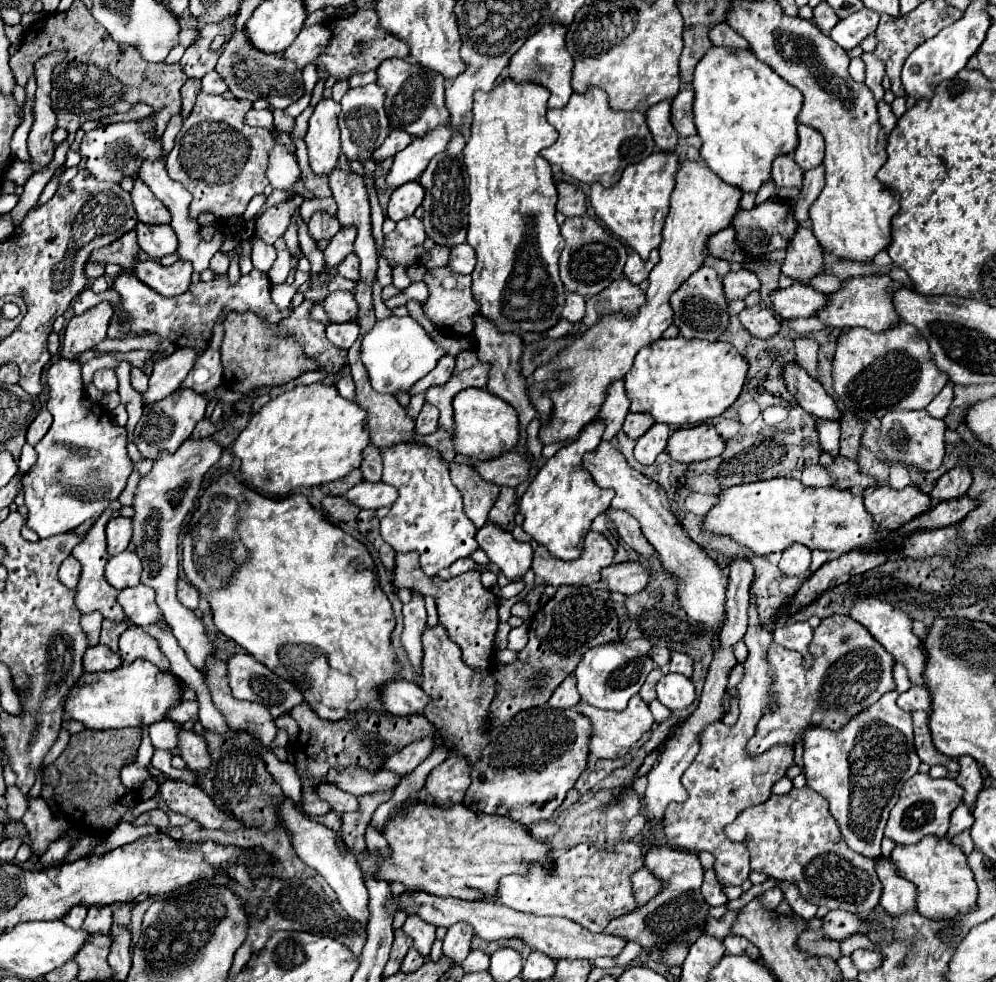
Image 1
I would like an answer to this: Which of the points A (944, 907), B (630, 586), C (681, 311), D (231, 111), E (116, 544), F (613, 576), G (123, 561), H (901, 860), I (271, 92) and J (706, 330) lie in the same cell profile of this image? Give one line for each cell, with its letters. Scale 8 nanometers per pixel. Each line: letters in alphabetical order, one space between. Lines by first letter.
A H
B F
C J
D
E
G
I

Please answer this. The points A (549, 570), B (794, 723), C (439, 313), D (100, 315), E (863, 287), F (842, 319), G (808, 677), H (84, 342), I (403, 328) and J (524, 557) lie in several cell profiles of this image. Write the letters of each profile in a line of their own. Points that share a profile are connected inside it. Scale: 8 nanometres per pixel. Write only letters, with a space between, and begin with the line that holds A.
A
B G
C
D H
E F
I
J

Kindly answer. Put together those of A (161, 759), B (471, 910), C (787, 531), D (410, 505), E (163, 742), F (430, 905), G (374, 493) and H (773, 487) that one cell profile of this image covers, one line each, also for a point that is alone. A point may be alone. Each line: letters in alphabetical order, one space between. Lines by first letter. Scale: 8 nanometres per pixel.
A
B F
C H
D
E
G

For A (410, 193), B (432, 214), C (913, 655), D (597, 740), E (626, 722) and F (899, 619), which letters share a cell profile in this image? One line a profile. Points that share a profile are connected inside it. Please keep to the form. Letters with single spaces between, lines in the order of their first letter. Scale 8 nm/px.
A
B
C F
D E

